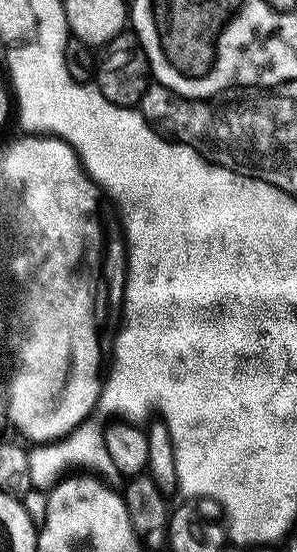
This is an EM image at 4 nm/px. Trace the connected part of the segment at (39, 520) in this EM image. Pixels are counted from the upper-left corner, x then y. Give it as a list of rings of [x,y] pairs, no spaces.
[[[94,420],[81,422],[70,434],[63,435],[55,442],[38,444],[30,450],[30,485],[33,487],[22,496],[22,503],[29,518],[36,526],[42,525],[47,518],[47,493],[54,485],[61,482],[67,472],[74,472],[79,466],[79,471],[89,472],[107,484],[119,481],[120,475],[114,469],[112,460],[104,448],[105,433],[103,427],[97,426]]]

